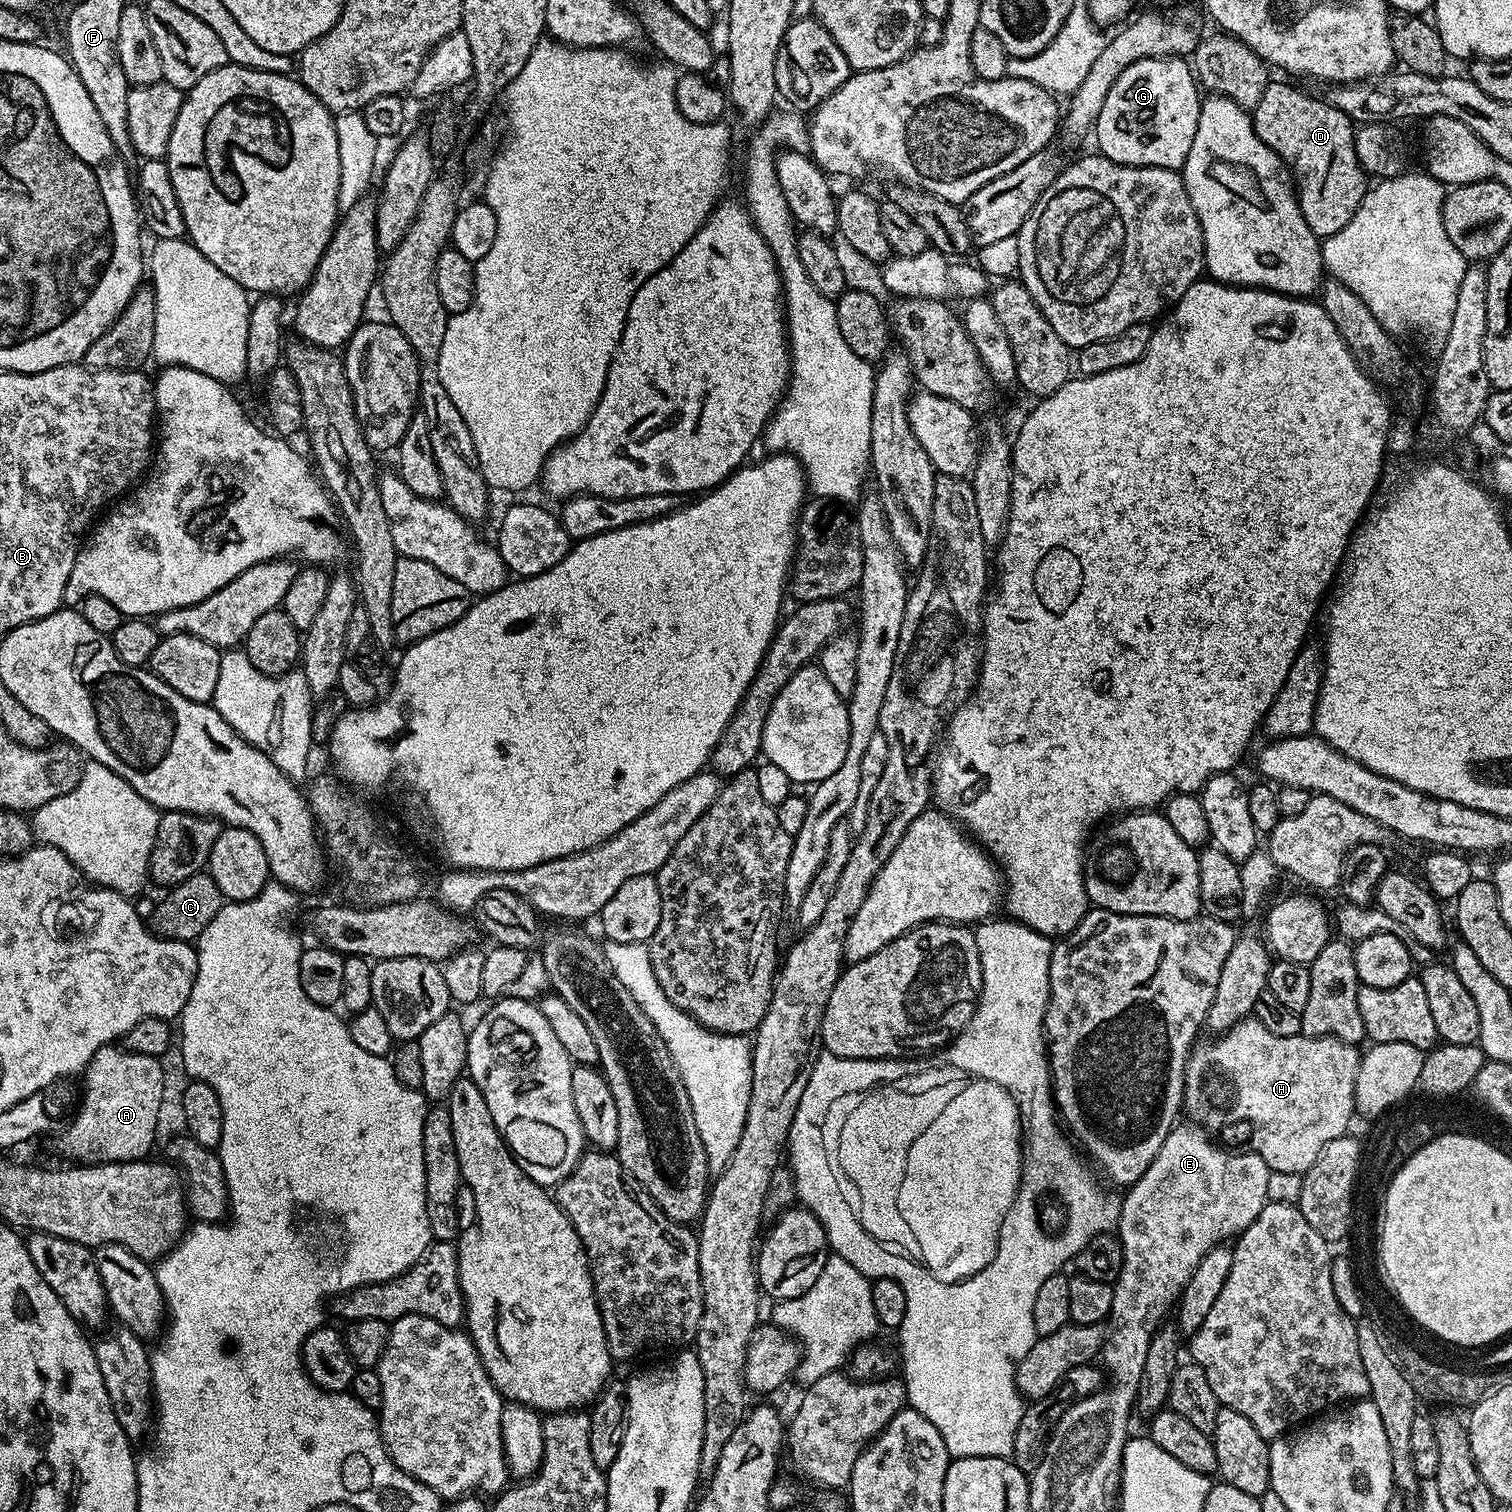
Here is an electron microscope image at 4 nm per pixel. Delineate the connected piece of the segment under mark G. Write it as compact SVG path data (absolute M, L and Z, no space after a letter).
M1181 57L1140 59L1115 80L1094 125L1096 144L1188 144L1194 140L1202 103L1200 88L1191 65Z

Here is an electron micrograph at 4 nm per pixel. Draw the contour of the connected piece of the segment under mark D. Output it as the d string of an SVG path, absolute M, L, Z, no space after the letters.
M1276 82L1268 83L1258 106L1251 109L1250 115L1258 138L1262 138L1262 142L1266 142L1266 146L1277 152L1288 165L1300 198L1300 208L1310 230L1314 230L1314 234L1321 238L1338 234L1338 230L1342 230L1342 226L1346 226L1346 222L1354 218L1362 198L1370 187L1370 177L1358 162L1356 128L1352 119L1342 114L1342 110L1330 106L1327 99L1320 97L1319 100L1318 97L1307 96L1288 84Z

